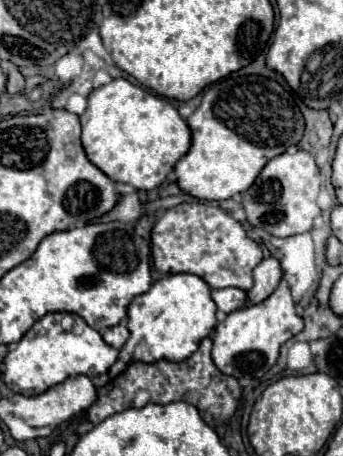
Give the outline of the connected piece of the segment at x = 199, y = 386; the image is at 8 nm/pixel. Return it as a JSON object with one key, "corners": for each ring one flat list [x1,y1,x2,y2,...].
{"corners":[[206,337,198,351,192,353,186,361,180,363,172,363,172,361,156,361,156,363,132,363,128,365,128,369,124,373,120,373,120,379,112,379,112,383,108,385,110,391,106,393,106,385,98,389,98,401,88,409,88,419,92,421,92,425,98,425,100,421,104,421,106,417,120,413,124,409,130,407,144,407,148,403,172,403,172,401,186,401,190,405,194,405,202,419,210,425,210,427,218,427,222,423,226,423,240,401,242,395,242,387,238,383,236,377,228,377,224,373,220,373,220,369,214,365,212,357,212,339]]}

